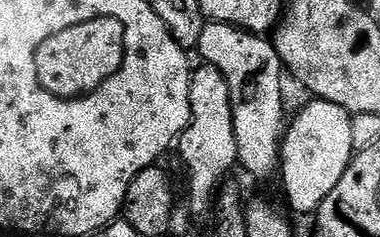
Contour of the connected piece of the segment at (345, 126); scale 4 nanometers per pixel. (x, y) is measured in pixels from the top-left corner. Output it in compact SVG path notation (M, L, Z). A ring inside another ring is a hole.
M311 100L311 103L296 116L291 122L291 127L286 127L285 133L281 138L281 178L283 174L283 194L287 197L287 202L299 214L314 215L319 209L319 205L337 188L341 176L349 168L351 159L355 157L357 151L353 144L353 124L351 123L352 114L345 108L337 104Z

